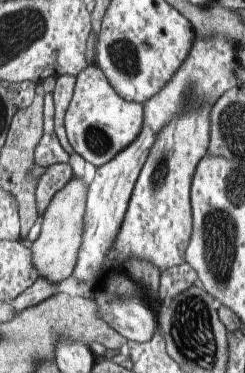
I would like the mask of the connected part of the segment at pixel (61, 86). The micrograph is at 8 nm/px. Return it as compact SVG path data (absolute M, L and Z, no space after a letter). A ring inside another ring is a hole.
M74 75L58 76L56 80L54 95L54 129L58 136L60 145L66 153L72 153L73 149L67 138L66 113L76 87L76 78Z

